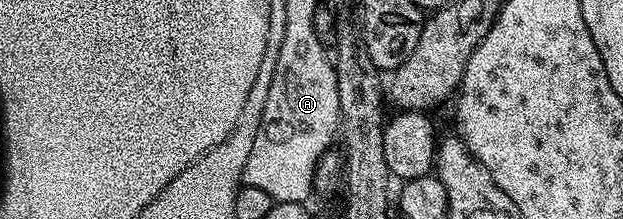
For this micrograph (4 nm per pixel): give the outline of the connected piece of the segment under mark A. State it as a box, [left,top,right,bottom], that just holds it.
[243,17,342,203]

